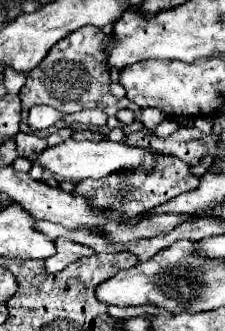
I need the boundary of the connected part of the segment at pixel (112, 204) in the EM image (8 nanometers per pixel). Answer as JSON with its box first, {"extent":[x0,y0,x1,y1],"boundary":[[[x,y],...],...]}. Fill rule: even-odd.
{"extent":[74,155,198,217],"boundary":[[[158,155],[156,157],[156,167],[152,173],[146,173],[142,167],[134,169],[134,171],[124,171],[124,173],[116,173],[116,175],[108,175],[104,179],[84,179],[76,185],[74,193],[82,195],[84,199],[88,199],[88,203],[92,203],[94,211],[112,211],[112,213],[120,213],[126,217],[136,217],[140,213],[148,213],[154,207],[186,193],[186,191],[194,191],[198,187],[198,177],[194,177],[190,173],[190,165],[172,157],[172,155]]]}

